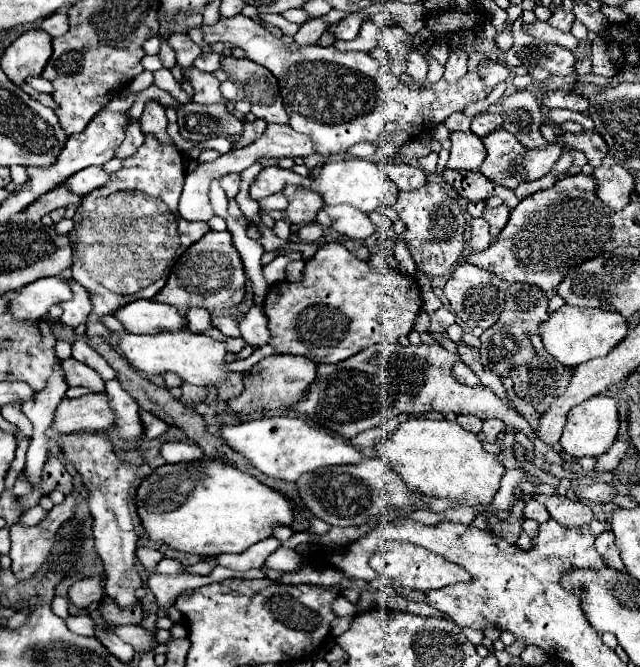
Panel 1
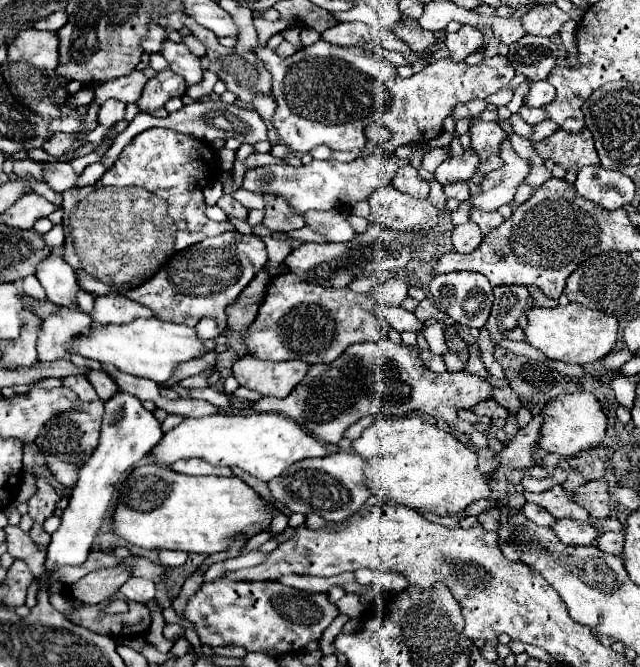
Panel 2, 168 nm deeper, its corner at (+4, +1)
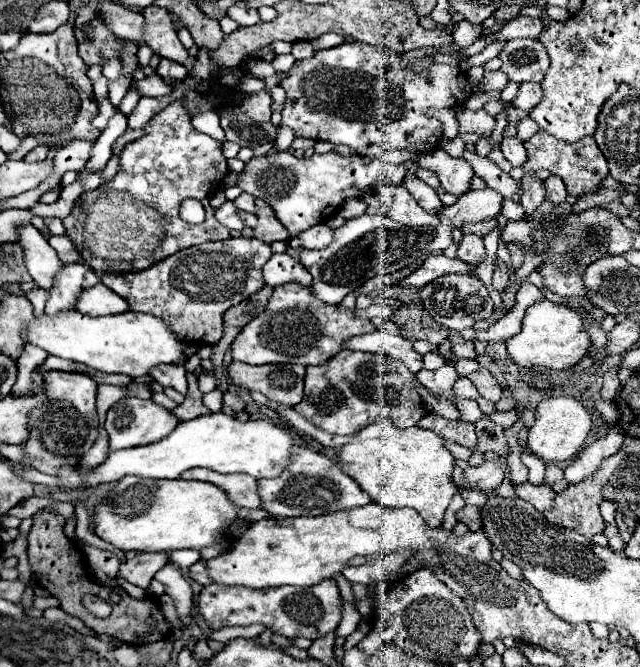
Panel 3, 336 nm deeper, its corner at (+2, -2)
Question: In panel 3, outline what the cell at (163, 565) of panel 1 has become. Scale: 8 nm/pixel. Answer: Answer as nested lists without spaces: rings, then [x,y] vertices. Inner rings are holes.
[[[175,550],[169,558],[177,568],[189,568],[199,560],[199,550]]]

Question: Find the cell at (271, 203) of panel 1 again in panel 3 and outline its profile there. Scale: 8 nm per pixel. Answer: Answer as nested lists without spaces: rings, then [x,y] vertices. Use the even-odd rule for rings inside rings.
[[[241,194],[237,200],[235,200],[237,208],[243,210],[243,212],[249,212],[249,214],[257,214],[257,206],[255,206],[255,198],[251,194]]]

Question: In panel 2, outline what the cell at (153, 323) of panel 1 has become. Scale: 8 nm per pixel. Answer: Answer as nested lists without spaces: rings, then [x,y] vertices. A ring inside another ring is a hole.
[[[101,295],[95,299],[91,317],[95,323],[131,323],[137,317],[153,317],[153,311],[125,295]]]

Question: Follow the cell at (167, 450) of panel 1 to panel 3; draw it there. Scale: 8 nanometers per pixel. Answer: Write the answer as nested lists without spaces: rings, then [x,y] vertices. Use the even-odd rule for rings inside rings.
[[[191,468],[181,474],[183,480],[201,480],[201,482],[211,482],[217,484],[219,488],[227,490],[229,498],[243,508],[263,508],[261,498],[257,494],[257,480],[247,474],[217,474],[209,468]]]

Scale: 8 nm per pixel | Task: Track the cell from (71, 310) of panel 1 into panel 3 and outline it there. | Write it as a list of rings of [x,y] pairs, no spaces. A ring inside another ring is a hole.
[[[31,224],[19,228],[19,242],[23,244],[25,266],[31,278],[39,288],[51,290],[55,274],[63,268],[63,262],[59,260],[57,252],[49,246],[47,238],[41,236],[41,232]]]

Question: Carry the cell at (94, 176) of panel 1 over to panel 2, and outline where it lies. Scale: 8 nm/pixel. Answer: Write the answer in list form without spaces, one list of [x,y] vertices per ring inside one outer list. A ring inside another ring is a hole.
[[[49,161],[43,167],[43,179],[53,191],[63,193],[75,185],[77,173],[71,169],[67,161]]]

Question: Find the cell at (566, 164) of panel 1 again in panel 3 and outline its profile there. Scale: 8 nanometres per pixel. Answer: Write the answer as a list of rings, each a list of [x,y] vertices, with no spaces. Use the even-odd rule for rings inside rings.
[[[467,150],[463,152],[463,158],[467,158],[469,164],[473,166],[475,174],[477,174],[479,178],[483,178],[483,180],[487,182],[487,186],[491,186],[491,188],[495,188],[499,194],[503,194],[505,200],[519,192],[521,184],[519,184],[517,180],[513,180],[507,172],[503,172],[503,170],[501,170],[495,162],[491,162],[489,158],[483,158],[483,156],[479,156],[479,154],[475,154],[475,152],[467,152]]]

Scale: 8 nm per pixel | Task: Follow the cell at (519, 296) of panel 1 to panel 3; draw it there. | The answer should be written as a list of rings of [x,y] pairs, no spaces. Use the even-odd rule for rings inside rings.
[[[497,258],[495,272],[493,272],[493,290],[503,294],[507,290],[507,282],[509,282],[509,268]]]

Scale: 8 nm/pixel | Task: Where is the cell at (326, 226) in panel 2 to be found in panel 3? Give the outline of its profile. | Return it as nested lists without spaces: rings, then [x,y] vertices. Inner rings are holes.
[[[325,222],[311,226],[309,230],[299,234],[301,246],[311,248],[311,250],[323,250],[333,242],[333,228],[329,228]]]

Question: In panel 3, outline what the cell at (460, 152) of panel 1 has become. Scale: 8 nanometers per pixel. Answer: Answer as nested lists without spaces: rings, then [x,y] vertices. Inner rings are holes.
[[[433,150],[431,154],[425,154],[419,158],[419,166],[433,170],[437,178],[441,180],[441,186],[445,192],[453,196],[461,196],[469,190],[469,182],[475,176],[471,164],[463,158],[453,158],[445,154],[443,150]]]

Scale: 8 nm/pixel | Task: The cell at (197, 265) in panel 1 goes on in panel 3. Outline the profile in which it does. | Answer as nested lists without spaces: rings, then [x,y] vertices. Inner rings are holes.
[[[227,238],[185,248],[149,270],[133,274],[103,274],[101,282],[129,302],[135,312],[167,320],[177,336],[189,344],[217,344],[223,336],[223,314],[227,308],[263,288],[263,264],[271,258],[269,244],[257,238]],[[173,270],[173,282],[171,282]]]

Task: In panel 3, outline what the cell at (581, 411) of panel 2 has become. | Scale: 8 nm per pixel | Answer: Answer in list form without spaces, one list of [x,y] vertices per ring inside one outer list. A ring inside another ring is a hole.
[[[559,396],[559,398],[547,398],[541,400],[535,408],[535,424],[529,428],[527,444],[535,456],[539,456],[543,462],[571,462],[581,450],[583,444],[593,430],[593,418],[591,412],[575,398]]]

